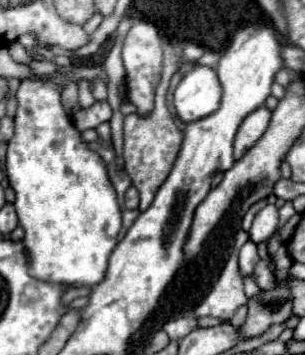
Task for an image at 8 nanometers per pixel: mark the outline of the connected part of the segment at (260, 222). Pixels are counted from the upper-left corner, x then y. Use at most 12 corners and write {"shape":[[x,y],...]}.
{"shape":[[267,204],[253,220],[249,236],[255,244],[277,232],[277,206]]}

